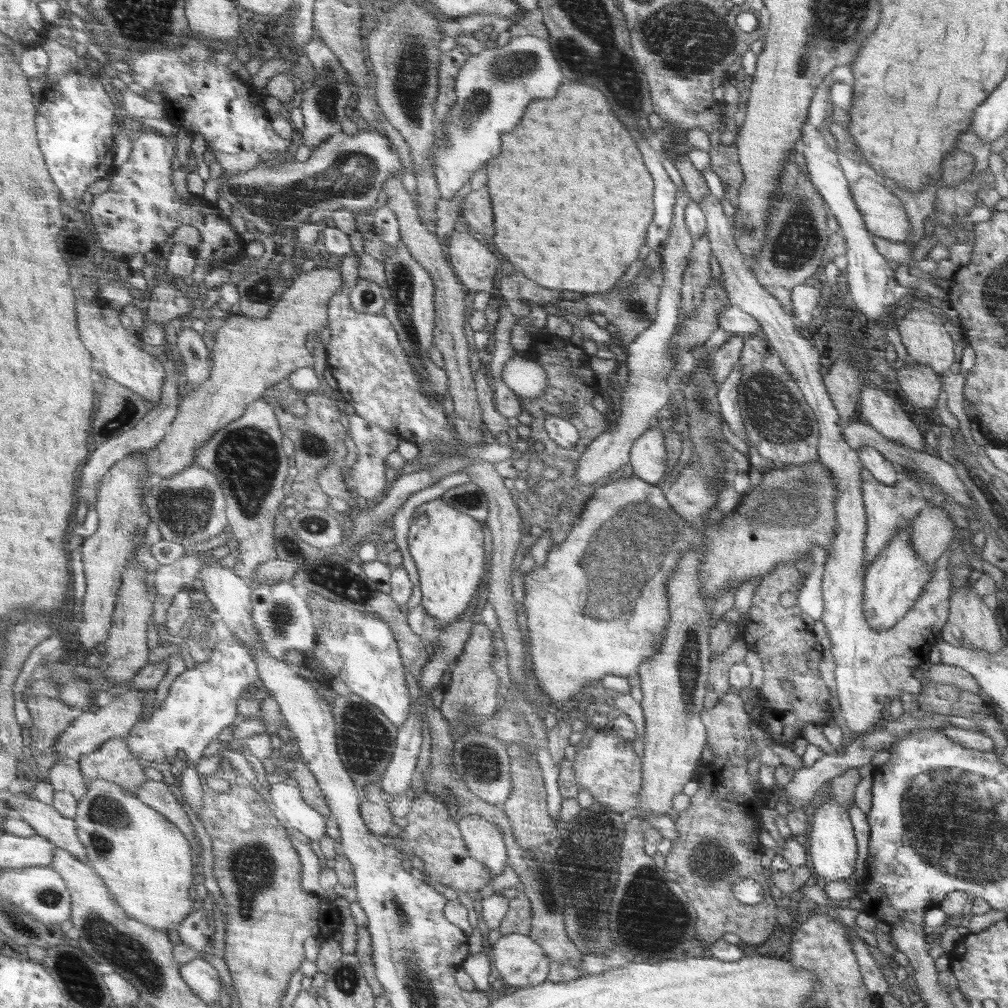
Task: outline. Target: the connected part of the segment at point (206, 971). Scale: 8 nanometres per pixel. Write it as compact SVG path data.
M198 957L186 963L182 966L181 973L184 980L195 989L195 993L208 1004L214 1005L222 1000L220 972L204 958Z

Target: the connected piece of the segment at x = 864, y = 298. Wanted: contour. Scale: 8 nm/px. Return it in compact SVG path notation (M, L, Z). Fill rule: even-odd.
M808 123L802 128L802 140L803 140L803 155L806 161L805 170L808 172L808 177L810 180L814 181L818 192L824 196L826 204L828 204L830 212L836 218L836 222L840 224L842 228L842 236L846 239L847 251L845 252L846 258L848 258L848 264L845 268L843 275L847 278L847 283L849 286L849 294L858 310L867 316L870 320L880 320L880 318L887 313L887 308L891 304L898 302L901 298L909 294L909 288L901 286L896 282L894 277L894 266L888 265L888 261L882 256L873 241L873 235L865 227L864 219L854 204L852 200L852 194L850 194L850 189L846 177L842 172L840 163L837 159L837 152L832 150L826 140L822 137L818 129L814 128L812 125L809 126Z

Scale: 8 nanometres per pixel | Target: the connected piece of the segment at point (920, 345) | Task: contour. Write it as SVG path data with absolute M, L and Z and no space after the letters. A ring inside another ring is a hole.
M910 308L902 319L896 321L902 344L906 347L908 356L920 365L928 365L938 374L950 372L954 360L954 342L946 332L940 318L936 318L928 309Z

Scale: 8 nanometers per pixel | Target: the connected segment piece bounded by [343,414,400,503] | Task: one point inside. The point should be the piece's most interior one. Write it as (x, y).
(367, 477)

